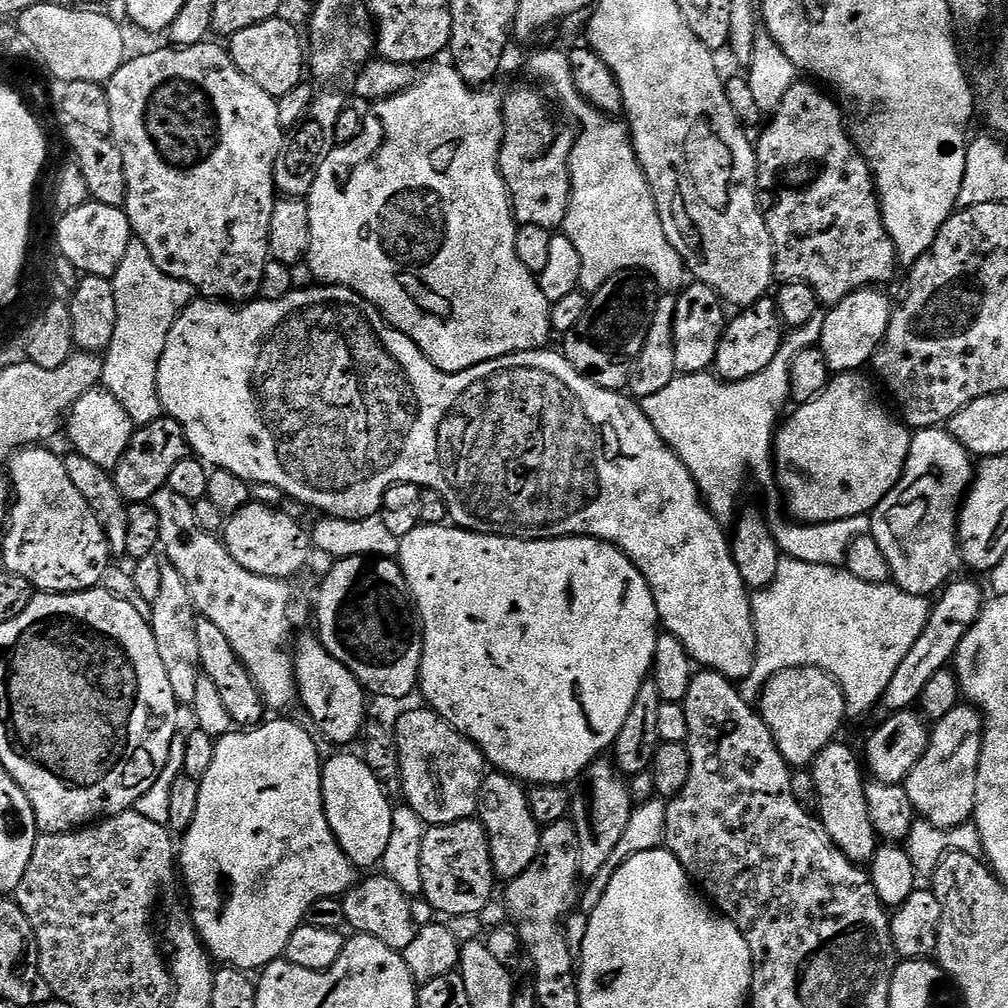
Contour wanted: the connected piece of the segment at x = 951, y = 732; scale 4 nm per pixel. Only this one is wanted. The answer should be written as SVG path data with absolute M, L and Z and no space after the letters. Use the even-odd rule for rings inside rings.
M961 702L946 718L935 721L928 737L928 749L922 754L922 762L910 770L903 786L910 794L910 802L923 819L931 821L936 827L953 829L971 821L976 814L976 795L978 794L978 766L984 741L984 717L979 708Z

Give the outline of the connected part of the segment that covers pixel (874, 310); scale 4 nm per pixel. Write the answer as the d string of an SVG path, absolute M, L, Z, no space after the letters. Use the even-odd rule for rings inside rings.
M873 286L842 298L842 302L831 305L823 313L824 325L818 346L822 354L826 354L826 360L833 373L858 372L865 367L863 364L873 363L876 351L880 349L886 330L890 326L893 311L893 301L888 301L884 290Z

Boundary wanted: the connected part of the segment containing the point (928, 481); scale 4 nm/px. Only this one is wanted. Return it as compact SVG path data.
M937 426L934 428L922 428L913 435L912 441L910 442L910 454L906 458L904 473L900 476L899 482L892 487L890 494L886 494L886 498L882 498L880 505L870 513L870 535L876 539L878 546L882 546L882 554L886 554L886 558L890 562L892 580L902 590L906 590L915 596L931 597L933 594L939 593L941 589L943 589L945 585L953 579L952 571L955 570L956 564L958 565L958 561L960 560L960 545L958 543L958 513L968 489L972 486L973 479L974 457L972 453L965 448L962 441L948 431L947 427Z

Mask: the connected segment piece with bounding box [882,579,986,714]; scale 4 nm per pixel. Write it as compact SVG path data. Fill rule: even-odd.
M960 580L949 583L939 593L932 607L932 614L926 622L926 630L922 630L922 638L914 642L914 650L902 658L902 666L894 670L894 678L890 678L890 686L886 686L886 694L882 701L885 713L891 714L912 708L919 701L922 690L930 683L930 678L938 674L938 670L949 667L953 663L962 638L974 626L980 617L980 611L986 603L986 595L972 580ZM957 583L957 584L956 584Z

